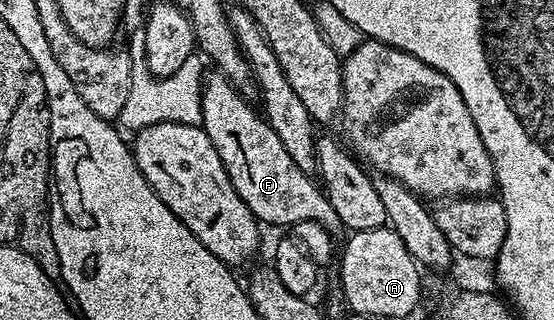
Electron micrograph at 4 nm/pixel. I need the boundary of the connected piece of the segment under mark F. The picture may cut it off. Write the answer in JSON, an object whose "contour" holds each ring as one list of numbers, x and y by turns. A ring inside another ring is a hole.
{"contour":[[211,73,204,78,201,126,209,141,213,141,213,149,217,149,217,157,221,157,221,165,225,165,225,173,229,173,229,181,233,181,233,189,237,189,241,201,249,205,263,225,317,221,325,225,327,231,338,232,339,218,333,213,333,205,329,205,320,184,293,165,293,157,289,157,266,118,247,103,250,102,225,76]]}

